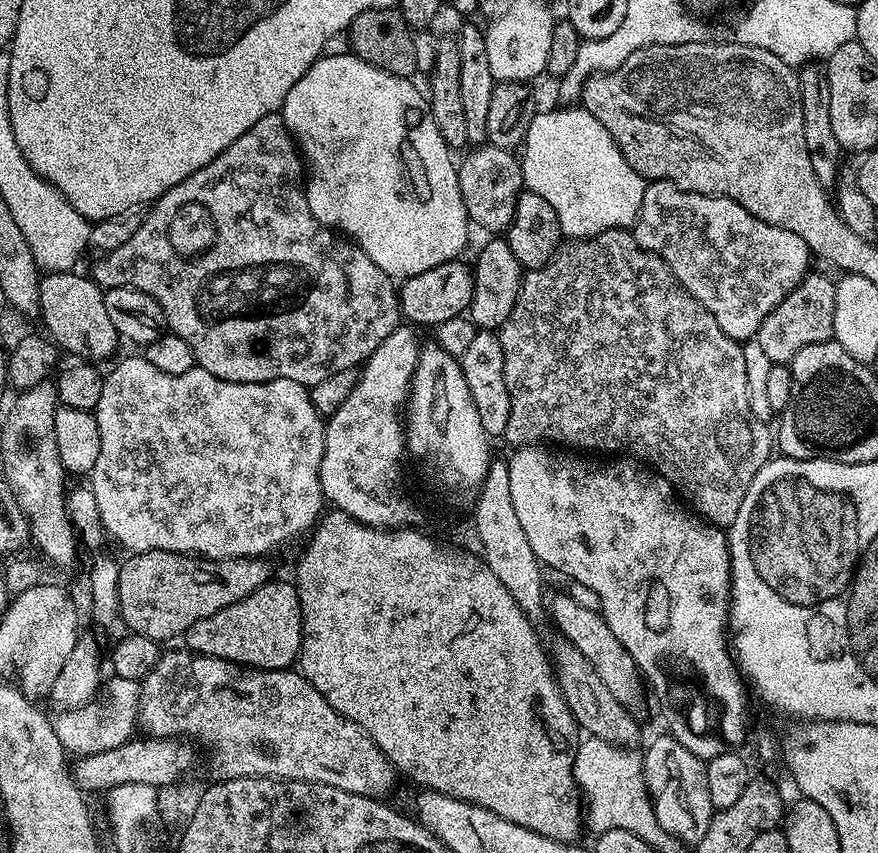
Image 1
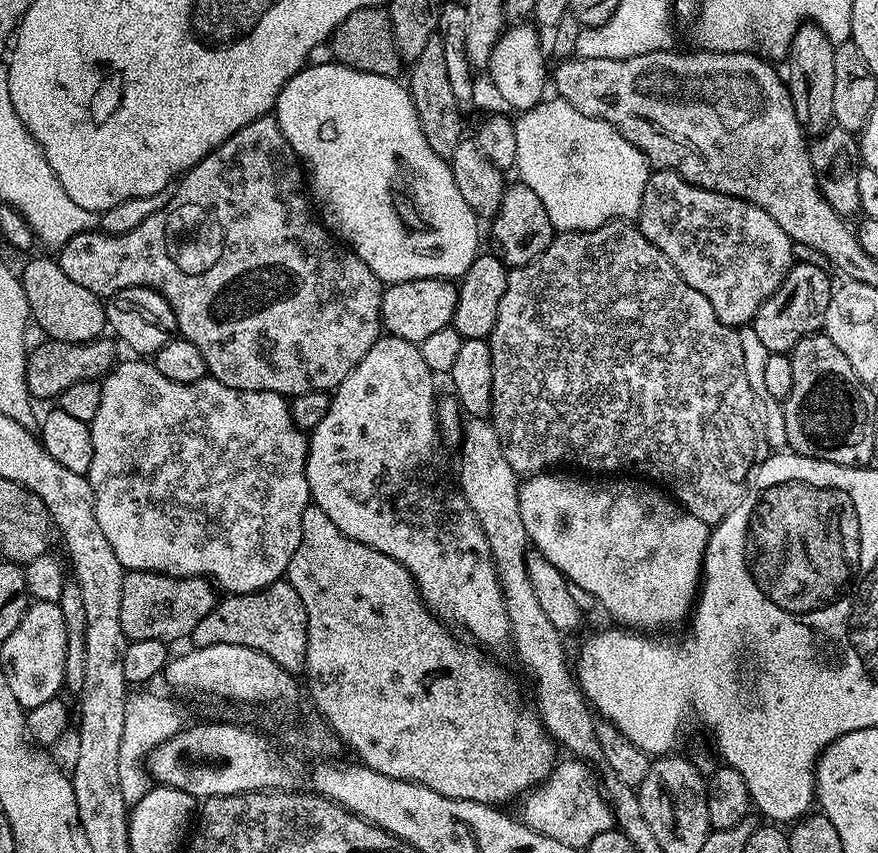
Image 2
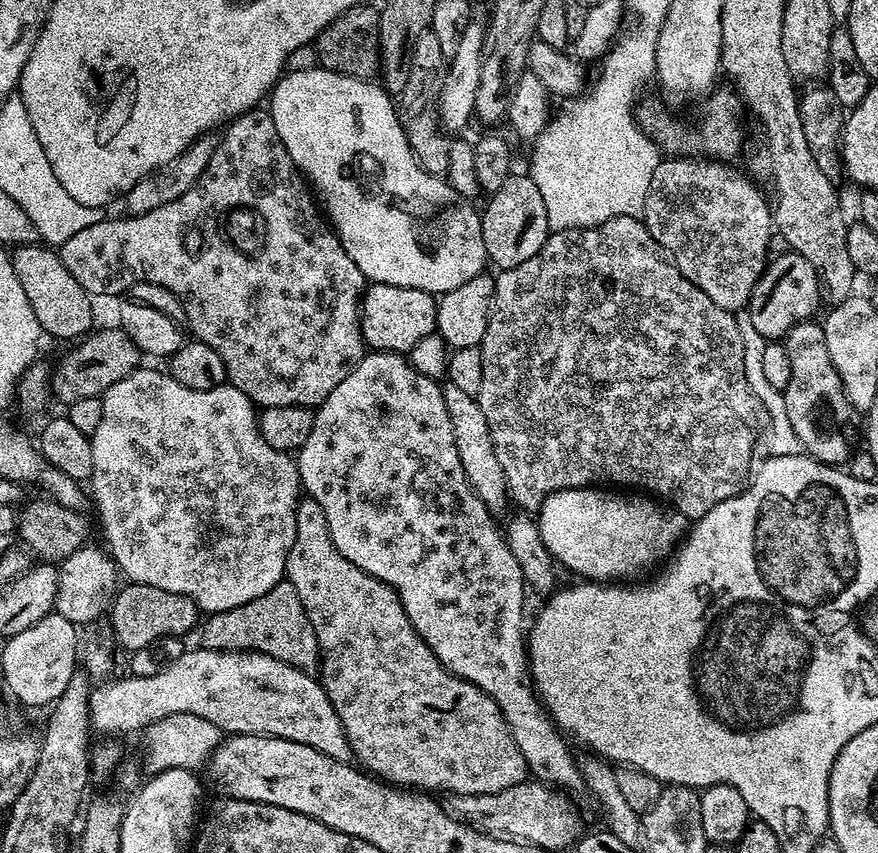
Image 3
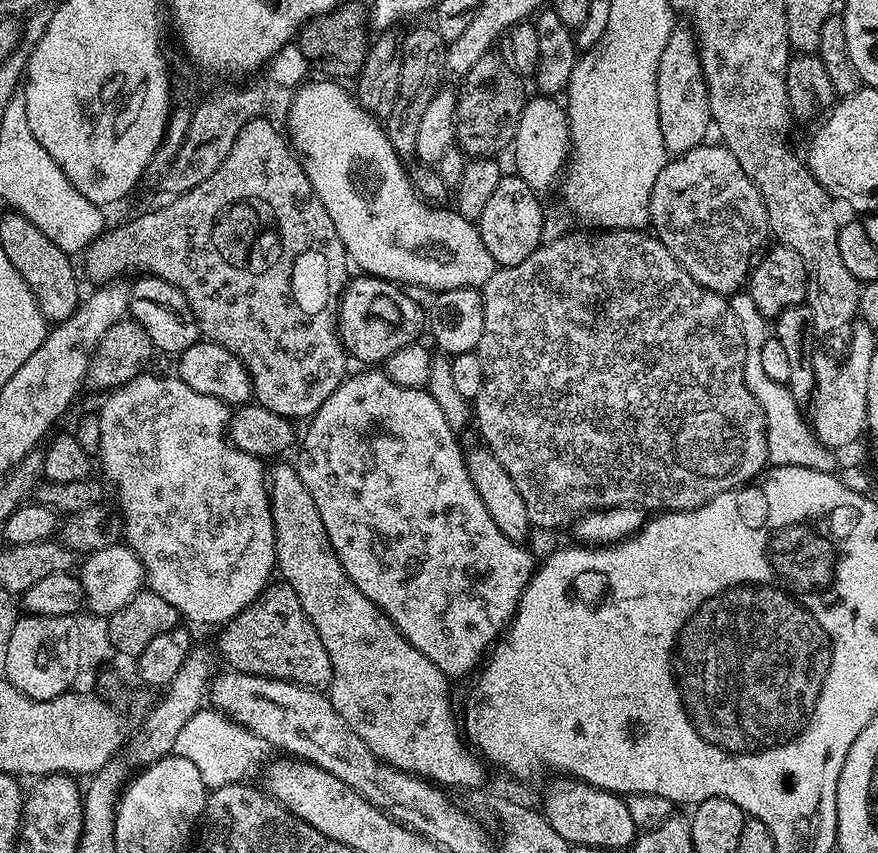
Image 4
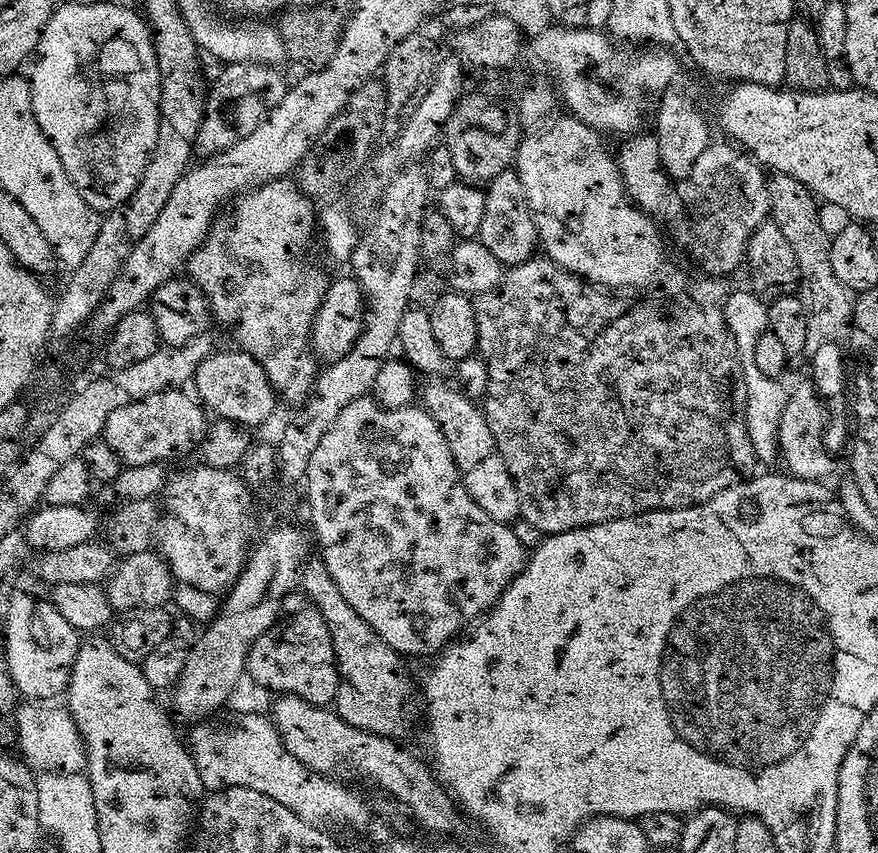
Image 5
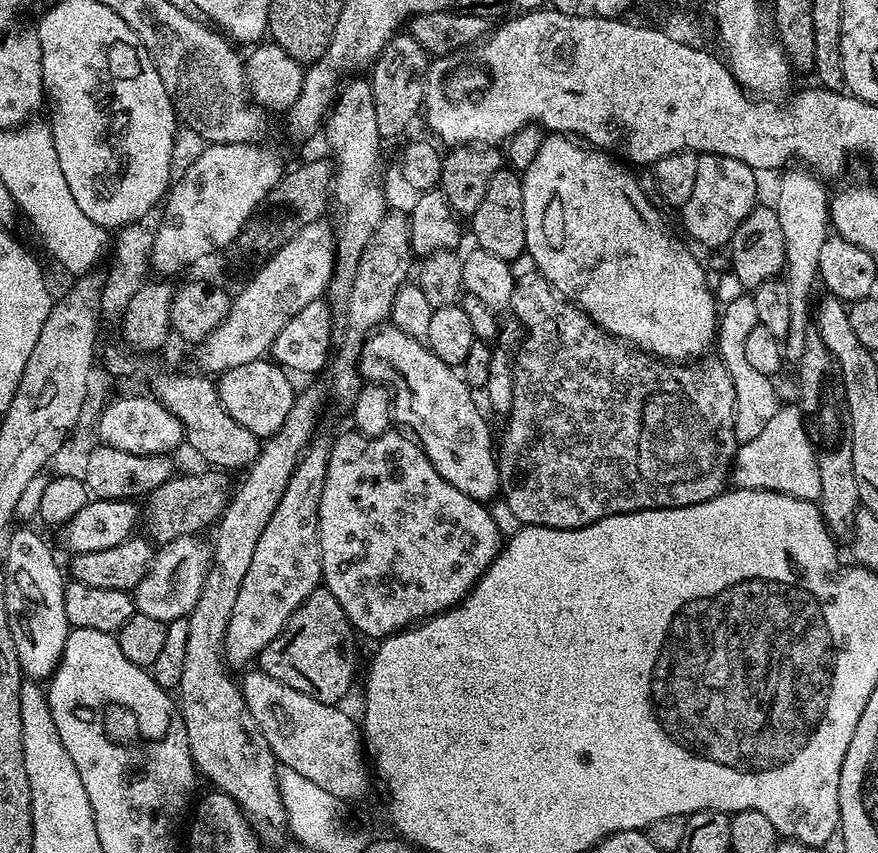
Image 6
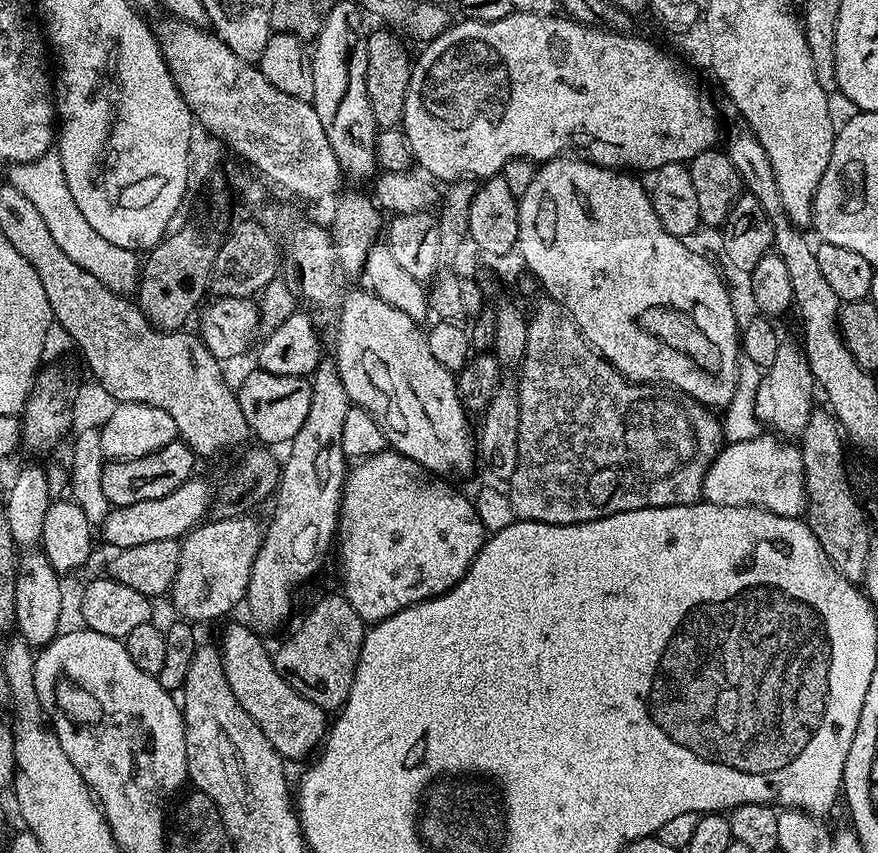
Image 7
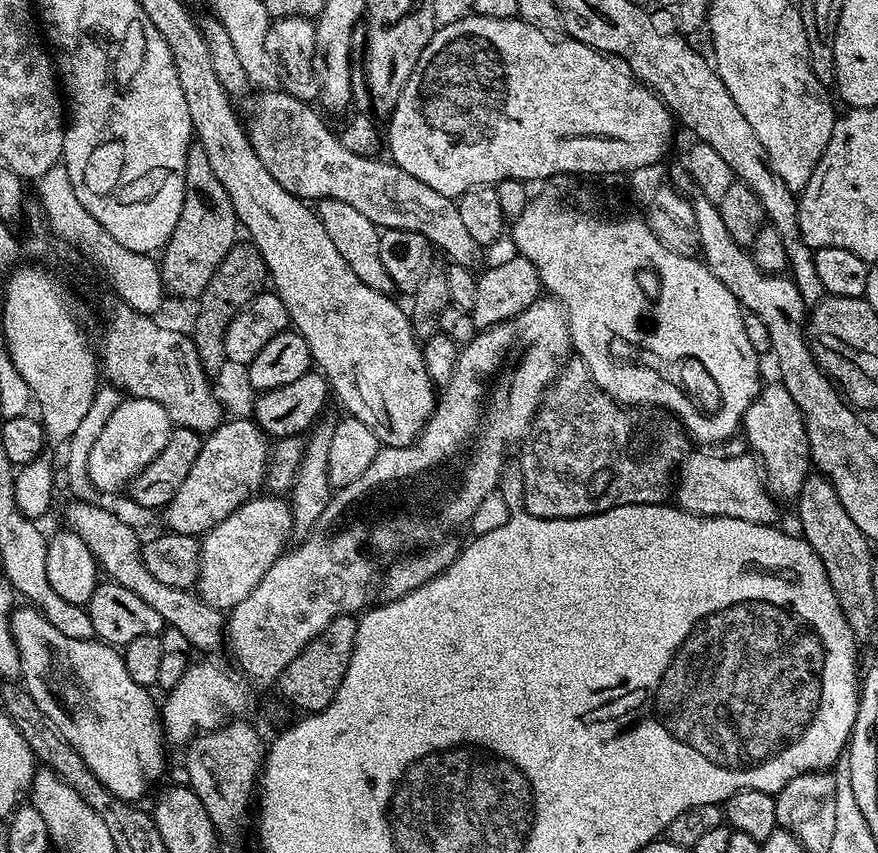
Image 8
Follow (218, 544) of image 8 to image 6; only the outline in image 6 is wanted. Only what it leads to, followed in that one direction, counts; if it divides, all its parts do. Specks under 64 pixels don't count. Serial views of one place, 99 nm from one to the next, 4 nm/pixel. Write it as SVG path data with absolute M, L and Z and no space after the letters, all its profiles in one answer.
M199 535L179 536L168 544L155 549L152 565L148 573L134 589L134 608L146 618L158 618L158 622L168 624L172 620L183 620L198 606L198 598L206 582L208 565L212 562L209 545L200 541Z

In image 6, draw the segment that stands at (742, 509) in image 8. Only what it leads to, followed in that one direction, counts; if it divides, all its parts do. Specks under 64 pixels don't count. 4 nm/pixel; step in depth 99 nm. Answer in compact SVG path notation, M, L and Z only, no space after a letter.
M781 403L774 418L750 442L740 444L732 460L730 480L738 488L754 488L790 494L799 500L819 501L822 482L818 479L818 448L808 437L805 413L795 403Z

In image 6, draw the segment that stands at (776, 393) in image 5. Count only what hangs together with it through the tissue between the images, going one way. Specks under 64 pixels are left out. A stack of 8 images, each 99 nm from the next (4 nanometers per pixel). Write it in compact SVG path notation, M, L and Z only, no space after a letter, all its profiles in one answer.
M740 294L733 300L723 301L718 312L716 321L715 347L720 347L718 358L726 366L730 378L734 382L734 394L736 395L736 413L734 414L734 434L740 444L750 442L750 438L755 438L759 432L774 418L778 407L776 400L776 388L773 377L766 374L758 374L758 370L753 370L746 358L746 338L750 335L750 330L758 324L758 313L754 306L754 298L750 294Z

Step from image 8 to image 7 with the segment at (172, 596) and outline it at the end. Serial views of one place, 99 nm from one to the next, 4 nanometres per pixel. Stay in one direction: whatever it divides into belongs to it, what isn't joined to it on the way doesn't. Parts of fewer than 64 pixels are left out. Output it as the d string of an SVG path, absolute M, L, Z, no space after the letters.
M232 623L218 641L226 682L238 699L239 705L257 722L269 738L270 744L287 761L309 756L320 746L327 735L328 717L325 709L298 694L277 672L273 655L267 652L260 635L249 625Z

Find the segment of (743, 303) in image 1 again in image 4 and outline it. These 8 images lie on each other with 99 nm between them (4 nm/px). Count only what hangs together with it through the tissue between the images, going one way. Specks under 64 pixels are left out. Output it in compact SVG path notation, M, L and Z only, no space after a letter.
M705 142L698 148L681 152L669 159L662 174L658 174L654 181L648 219L656 239L664 243L666 250L670 250L674 258L678 258L678 262L686 270L686 274L694 278L694 282L711 292L731 294L745 287L757 255L756 248L765 247L764 239L769 239L770 229L766 206L758 186L746 174L746 170L738 166L738 158L734 158L731 150L719 143L712 143Z

